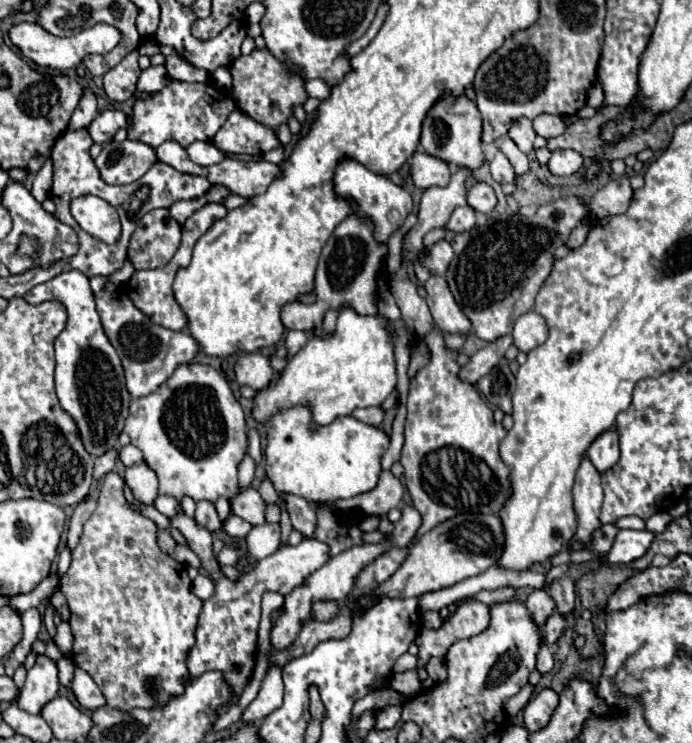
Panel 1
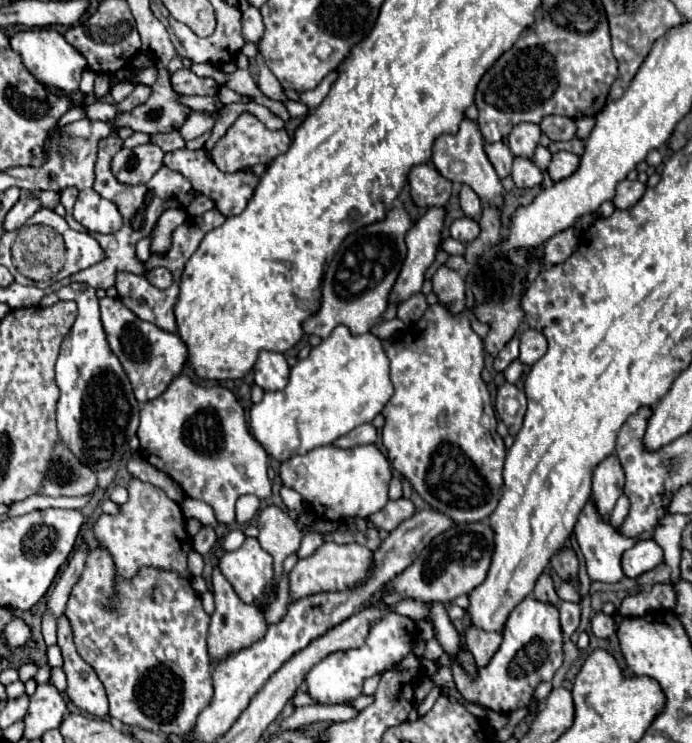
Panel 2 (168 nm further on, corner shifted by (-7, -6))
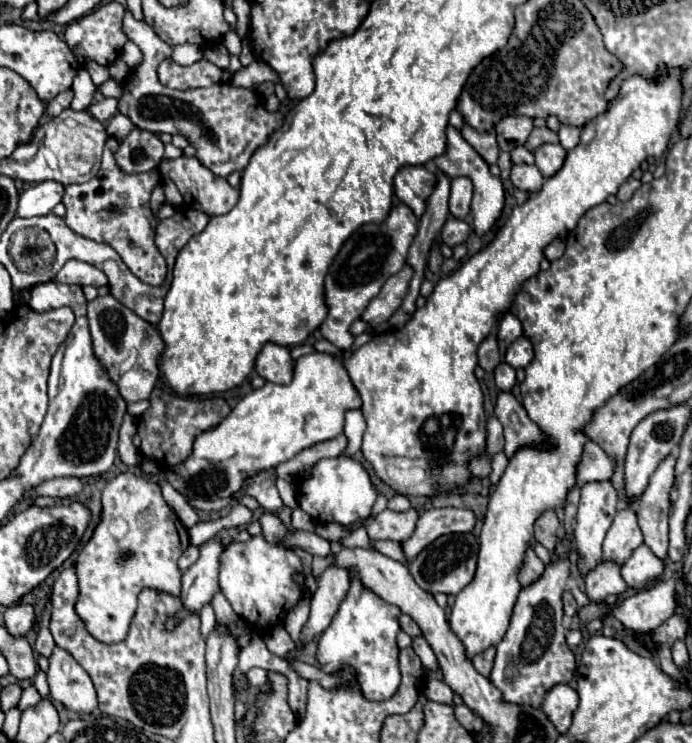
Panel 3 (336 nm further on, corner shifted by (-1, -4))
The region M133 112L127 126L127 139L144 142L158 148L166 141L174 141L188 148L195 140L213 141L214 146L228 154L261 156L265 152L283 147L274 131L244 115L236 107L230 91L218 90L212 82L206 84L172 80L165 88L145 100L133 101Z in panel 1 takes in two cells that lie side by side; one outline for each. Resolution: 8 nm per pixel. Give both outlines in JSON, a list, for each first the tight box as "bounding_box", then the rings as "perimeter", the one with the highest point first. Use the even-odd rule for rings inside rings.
[{"bounding_box":[127,80,236,148],"perimeter":[[[172,80],[165,88],[145,100],[133,101],[133,112],[127,126],[127,139],[144,142],[158,148],[166,141],[174,141],[188,148],[195,140],[211,141],[228,115],[236,109],[236,102],[230,91],[218,90],[212,82],[206,84],[179,82]]]},{"bounding_box":[212,107,283,156],"perimeter":[[[236,107],[212,141],[218,150],[228,154],[261,156],[265,152],[283,147],[278,139],[277,131],[244,115]]]}]

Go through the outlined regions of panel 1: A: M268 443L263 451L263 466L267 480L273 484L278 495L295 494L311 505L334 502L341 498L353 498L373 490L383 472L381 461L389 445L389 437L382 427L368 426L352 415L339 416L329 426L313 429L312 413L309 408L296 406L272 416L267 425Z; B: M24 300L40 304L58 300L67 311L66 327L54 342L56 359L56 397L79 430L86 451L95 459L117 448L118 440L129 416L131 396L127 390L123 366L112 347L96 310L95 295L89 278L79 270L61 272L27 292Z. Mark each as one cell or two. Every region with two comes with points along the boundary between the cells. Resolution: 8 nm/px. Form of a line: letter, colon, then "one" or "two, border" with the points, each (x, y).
A: one
B: one

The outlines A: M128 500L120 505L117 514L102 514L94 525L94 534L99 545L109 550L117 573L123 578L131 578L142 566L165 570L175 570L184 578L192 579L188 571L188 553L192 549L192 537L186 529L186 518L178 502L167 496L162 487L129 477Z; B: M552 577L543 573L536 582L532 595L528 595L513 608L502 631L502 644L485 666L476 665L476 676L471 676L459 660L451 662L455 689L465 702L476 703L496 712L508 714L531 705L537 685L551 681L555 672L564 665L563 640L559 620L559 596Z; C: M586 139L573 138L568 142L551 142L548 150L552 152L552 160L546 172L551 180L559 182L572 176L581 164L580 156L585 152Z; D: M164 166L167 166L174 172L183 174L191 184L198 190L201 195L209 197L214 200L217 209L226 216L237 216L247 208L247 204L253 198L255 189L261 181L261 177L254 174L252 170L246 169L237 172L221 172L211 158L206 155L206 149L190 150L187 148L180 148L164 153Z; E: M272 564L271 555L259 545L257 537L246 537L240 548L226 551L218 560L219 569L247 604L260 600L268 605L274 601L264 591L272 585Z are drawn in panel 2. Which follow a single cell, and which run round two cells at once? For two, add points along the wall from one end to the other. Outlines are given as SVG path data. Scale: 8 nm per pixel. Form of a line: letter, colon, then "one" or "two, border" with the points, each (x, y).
A: one
B: two, border (531, 595), (544, 603), (557, 605)
C: two, border (552, 153), (560, 150), (572, 151), (579, 157)
D: one
E: one

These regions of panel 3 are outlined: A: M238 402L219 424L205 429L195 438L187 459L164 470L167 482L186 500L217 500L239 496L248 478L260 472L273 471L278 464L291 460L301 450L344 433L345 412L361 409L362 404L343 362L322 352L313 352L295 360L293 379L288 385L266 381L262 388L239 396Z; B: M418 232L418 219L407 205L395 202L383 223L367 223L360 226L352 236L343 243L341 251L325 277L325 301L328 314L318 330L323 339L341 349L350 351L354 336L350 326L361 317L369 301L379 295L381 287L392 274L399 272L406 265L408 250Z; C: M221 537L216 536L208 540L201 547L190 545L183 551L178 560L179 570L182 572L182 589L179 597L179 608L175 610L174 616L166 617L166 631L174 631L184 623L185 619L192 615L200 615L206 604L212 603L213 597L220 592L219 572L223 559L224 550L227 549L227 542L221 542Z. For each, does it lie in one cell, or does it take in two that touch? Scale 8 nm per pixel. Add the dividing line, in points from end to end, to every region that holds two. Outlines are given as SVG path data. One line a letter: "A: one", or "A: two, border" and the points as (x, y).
A: one
B: one
C: two, border (199, 547), (197, 558), (182, 573)

